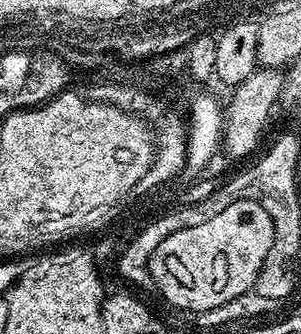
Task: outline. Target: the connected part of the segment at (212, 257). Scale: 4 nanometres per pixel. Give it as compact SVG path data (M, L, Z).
M251 200L234 202L233 206L226 207L221 214L206 219L204 223L170 234L157 246L148 262L155 283L154 291L163 295L173 308L187 312L213 310L254 289L265 254L269 254L269 246L273 246L273 218L269 218L265 206Z

